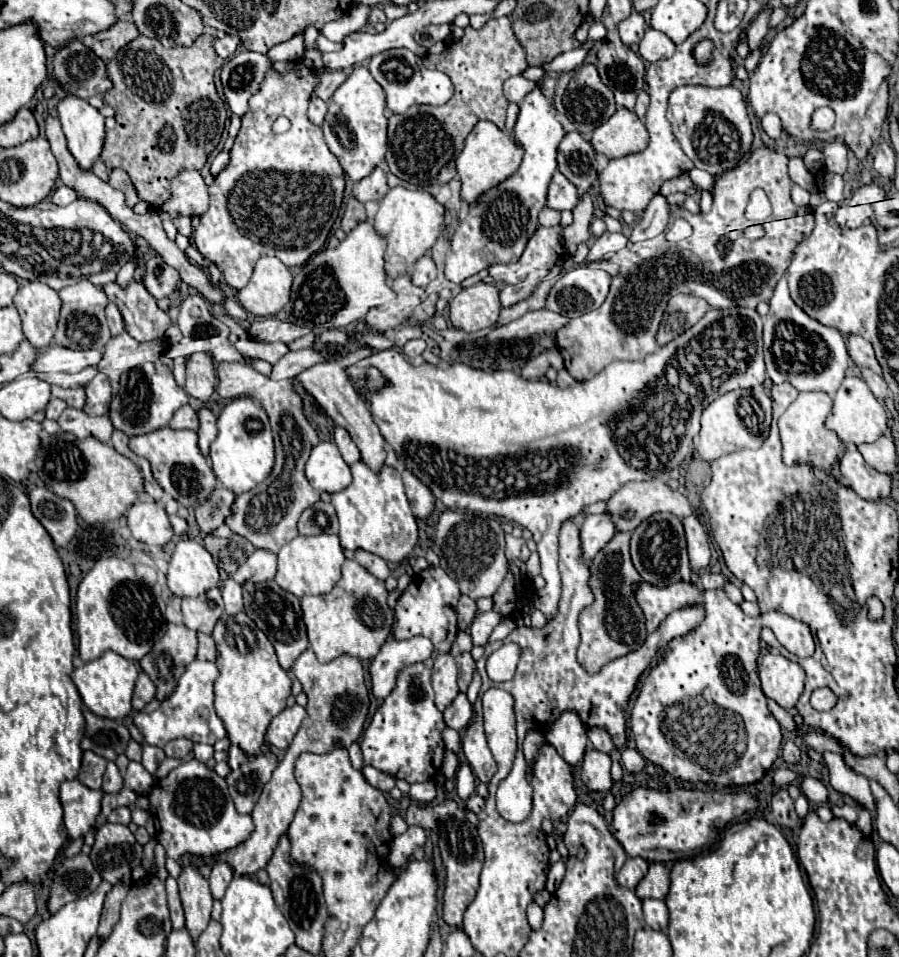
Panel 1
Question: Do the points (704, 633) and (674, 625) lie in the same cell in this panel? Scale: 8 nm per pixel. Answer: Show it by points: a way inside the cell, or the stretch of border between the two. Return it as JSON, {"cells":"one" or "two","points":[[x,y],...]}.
{"cells":"two","points":[[702,604],[705,610],[705,618],[701,622],[701,624],[697,628],[695,628],[694,631],[691,631],[688,635],[673,639],[663,650]]}

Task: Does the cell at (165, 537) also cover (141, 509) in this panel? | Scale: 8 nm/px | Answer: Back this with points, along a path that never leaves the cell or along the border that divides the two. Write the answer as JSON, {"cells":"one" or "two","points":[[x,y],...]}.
{"cells":"one","points":[[155,521]]}

